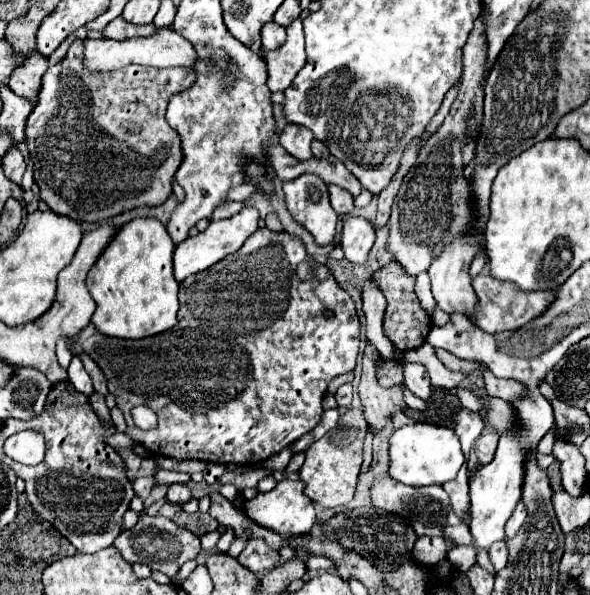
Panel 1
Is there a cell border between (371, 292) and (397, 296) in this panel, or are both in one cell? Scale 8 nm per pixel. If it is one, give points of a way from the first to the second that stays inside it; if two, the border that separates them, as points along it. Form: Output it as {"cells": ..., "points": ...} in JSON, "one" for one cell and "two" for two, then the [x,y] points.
{"cells":"two","points":[[373,275],[388,301],[383,328],[386,337],[390,339],[393,346]]}

